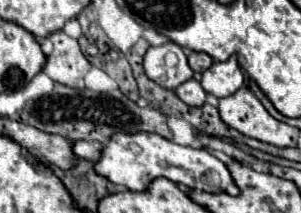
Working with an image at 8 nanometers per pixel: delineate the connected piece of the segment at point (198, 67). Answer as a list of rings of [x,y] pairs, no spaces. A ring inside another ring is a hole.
[[[192,52],[190,56],[188,56],[188,62],[190,62],[190,68],[194,70],[194,72],[204,72],[204,70],[208,70],[210,68],[210,64],[214,62],[208,54],[204,54],[204,52]]]

